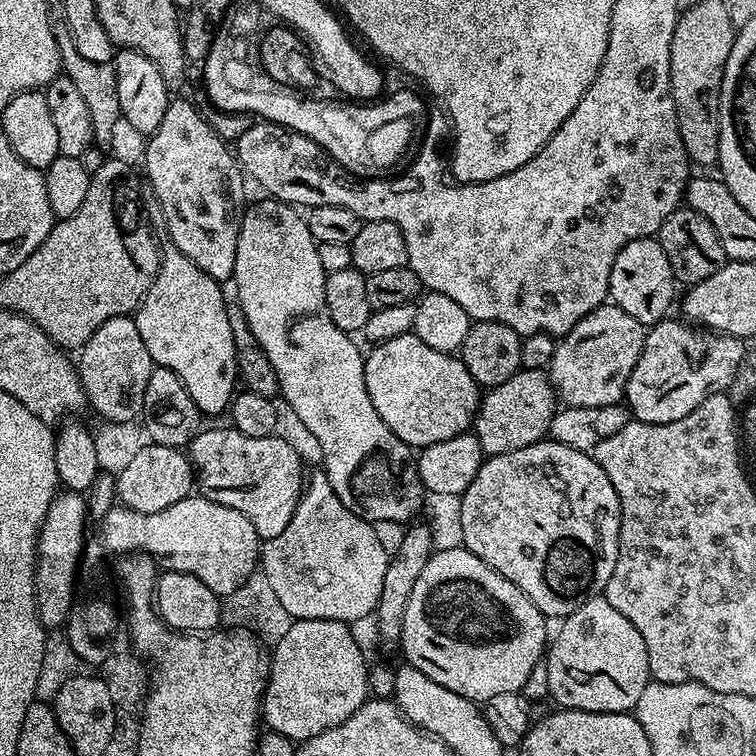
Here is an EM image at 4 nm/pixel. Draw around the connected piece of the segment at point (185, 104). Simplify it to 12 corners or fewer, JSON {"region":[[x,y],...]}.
{"region":[[173,99],[142,172],[171,247],[231,281],[246,176]]}

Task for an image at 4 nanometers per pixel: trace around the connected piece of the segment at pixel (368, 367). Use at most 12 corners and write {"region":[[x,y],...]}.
{"region":[[412,332],[364,358],[382,422],[419,450],[473,427],[482,389]]}

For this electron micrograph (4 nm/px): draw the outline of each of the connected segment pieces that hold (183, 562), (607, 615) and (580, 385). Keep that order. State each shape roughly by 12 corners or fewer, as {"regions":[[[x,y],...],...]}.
{"regions":[[[199,494],[113,506],[109,553],[145,552],[221,598],[257,571],[250,518]],[[603,595],[559,621],[549,697],[627,712],[650,683],[642,634]],[[605,302],[555,341],[548,380],[569,408],[610,406],[645,325]]]}

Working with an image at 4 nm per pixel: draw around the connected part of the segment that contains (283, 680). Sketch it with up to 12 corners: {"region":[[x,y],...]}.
{"region":[[293,620],[270,652],[262,720],[303,742],[369,699],[342,620]]}

